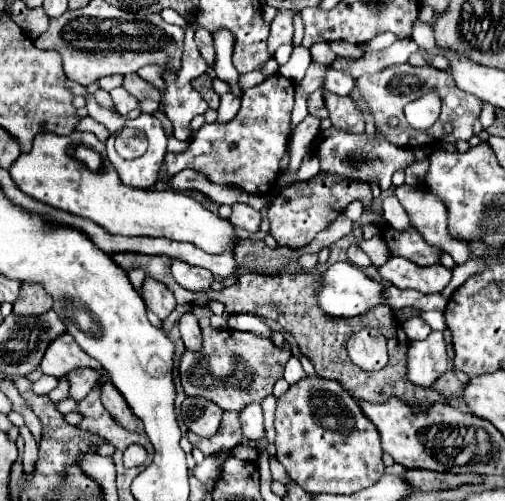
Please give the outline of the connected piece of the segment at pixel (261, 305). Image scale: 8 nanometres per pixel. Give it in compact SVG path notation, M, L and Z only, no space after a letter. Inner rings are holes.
M118 253L118 255L110 255L112 261L116 261L118 267L122 267L124 271L130 269L142 269L146 273L146 277L152 277L160 283L164 283L176 297L178 303L190 303L196 307L206 307L210 301L220 301L226 307L228 315L236 315L236 313L254 313L258 317L264 319L272 319L278 321L286 333L290 333L300 351L310 357L316 373L320 377L328 377L328 379L338 379L348 393L354 395L356 401L370 401L370 403L386 403L388 399L396 397L408 405L414 407L414 411L424 411L426 407L430 407L432 403L448 403L446 397L438 391L434 391L432 387L428 391L424 391L422 387L416 387L414 383L408 383L406 379L406 351L408 351L408 337L402 329L402 325L398 323L394 311L388 307L386 313L380 313L380 309L376 309L376 327L382 331L382 335L388 341L388 355L390 361L382 371L368 372L360 367L356 367L350 359L348 359L348 351L346 351L346 341L348 337L358 329L356 325L360 323L360 319L342 319L342 317L332 317L326 315L322 311L312 311L312 309L320 309L320 305L316 305L316 285L320 285L320 275L318 273L308 273L308 271L300 271L300 273L278 273L278 275L262 275L262 273L244 273L238 277L236 285L226 287L222 291L188 291L184 287L180 287L172 275L170 275L170 257L164 255L142 255L142 253Z

